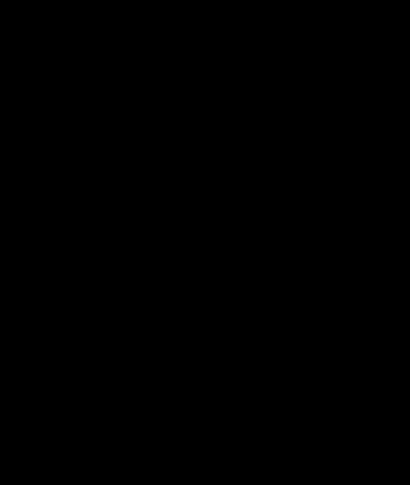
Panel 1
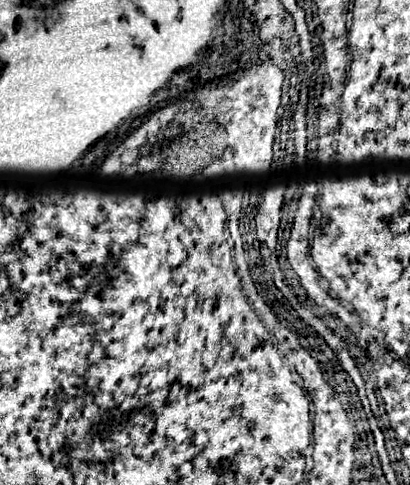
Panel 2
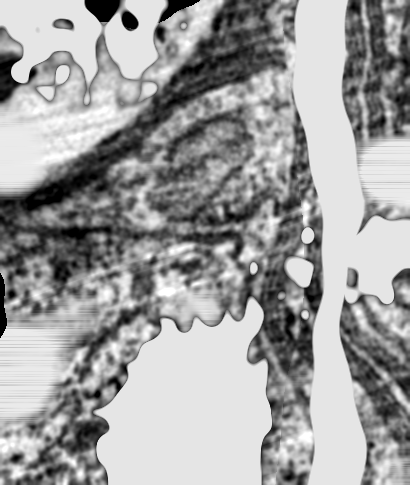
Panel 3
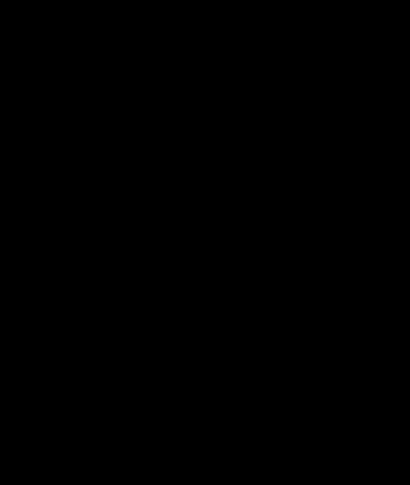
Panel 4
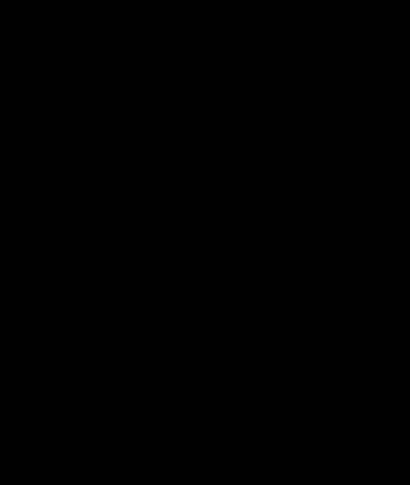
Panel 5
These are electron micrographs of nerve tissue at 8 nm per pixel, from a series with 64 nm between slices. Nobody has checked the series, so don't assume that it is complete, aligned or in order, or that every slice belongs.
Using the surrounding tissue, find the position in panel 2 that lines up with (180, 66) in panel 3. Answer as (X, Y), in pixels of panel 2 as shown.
(171, 60)

